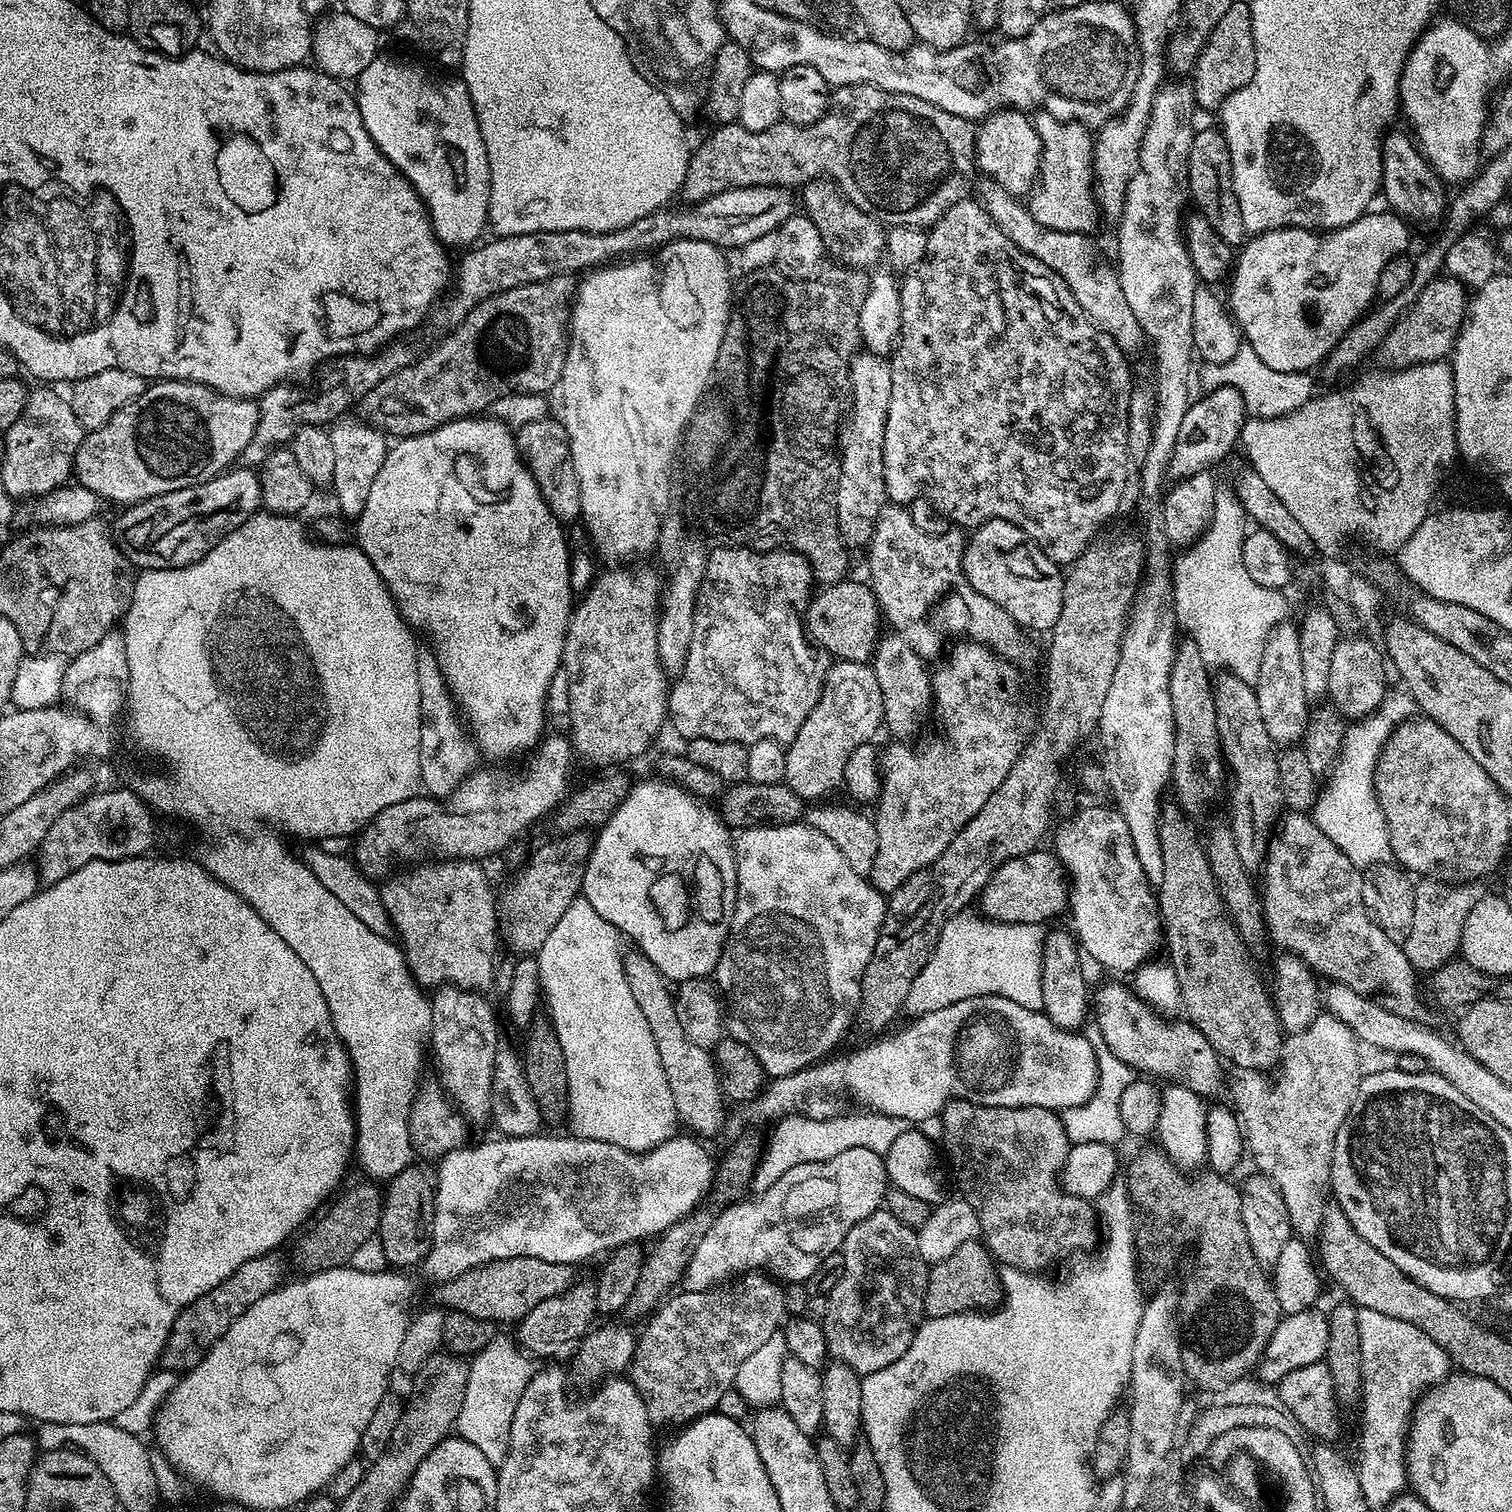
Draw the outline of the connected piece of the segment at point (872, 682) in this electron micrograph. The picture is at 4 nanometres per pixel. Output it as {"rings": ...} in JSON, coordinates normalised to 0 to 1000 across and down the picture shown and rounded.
{"rings":[[[553,437],[545,446],[545,458],[541,462],[538,470],[536,470],[536,475],[530,478],[530,483],[520,493],[520,508],[518,518],[525,522],[532,530],[540,530],[547,524],[555,522],[558,517],[560,504],[567,493],[579,490],[579,483],[585,479],[585,468],[583,467],[583,456],[581,456],[581,448],[578,448],[576,441],[573,438],[568,439],[562,437]]]}

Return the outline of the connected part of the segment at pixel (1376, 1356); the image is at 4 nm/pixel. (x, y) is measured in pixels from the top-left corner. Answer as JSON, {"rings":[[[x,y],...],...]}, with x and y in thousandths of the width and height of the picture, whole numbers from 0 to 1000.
{"rings":[[[897,865],[897,868],[900,888],[901,906],[898,924],[898,929],[899,929],[900,931],[899,961],[897,964],[896,964],[896,970],[905,998],[914,999],[923,989],[927,989],[931,981],[930,953],[937,927],[945,918],[952,915],[953,913],[958,912],[959,900],[954,890],[951,890],[948,885],[944,885],[940,880],[938,880],[938,877],[933,877],[933,874],[927,874],[927,872],[919,872],[917,869],[911,869],[909,866]]]}

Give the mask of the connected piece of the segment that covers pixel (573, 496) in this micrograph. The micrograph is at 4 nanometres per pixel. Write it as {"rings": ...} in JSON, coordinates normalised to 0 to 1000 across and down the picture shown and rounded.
{"rings":[[[370,277],[349,278],[344,284],[341,284],[341,296],[349,307],[353,319],[357,322],[361,335],[371,345],[381,345],[384,343],[385,327],[382,324],[382,316],[380,313],[380,306],[376,294],[376,288]]]}

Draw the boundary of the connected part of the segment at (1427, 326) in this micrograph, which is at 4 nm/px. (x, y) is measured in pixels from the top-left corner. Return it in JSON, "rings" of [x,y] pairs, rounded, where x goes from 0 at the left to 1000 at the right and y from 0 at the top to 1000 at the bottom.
{"rings":[[[950,184],[946,187],[933,203],[927,208],[926,211],[913,226],[911,235],[916,238],[919,244],[931,243],[933,241],[942,241],[946,238],[955,238],[963,228],[963,222],[972,203],[972,193],[965,185]]]}

